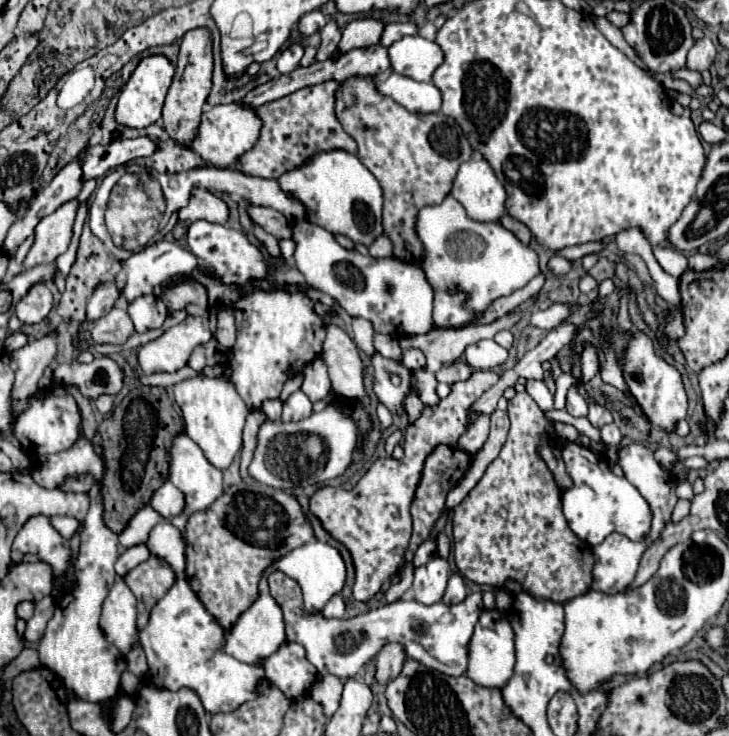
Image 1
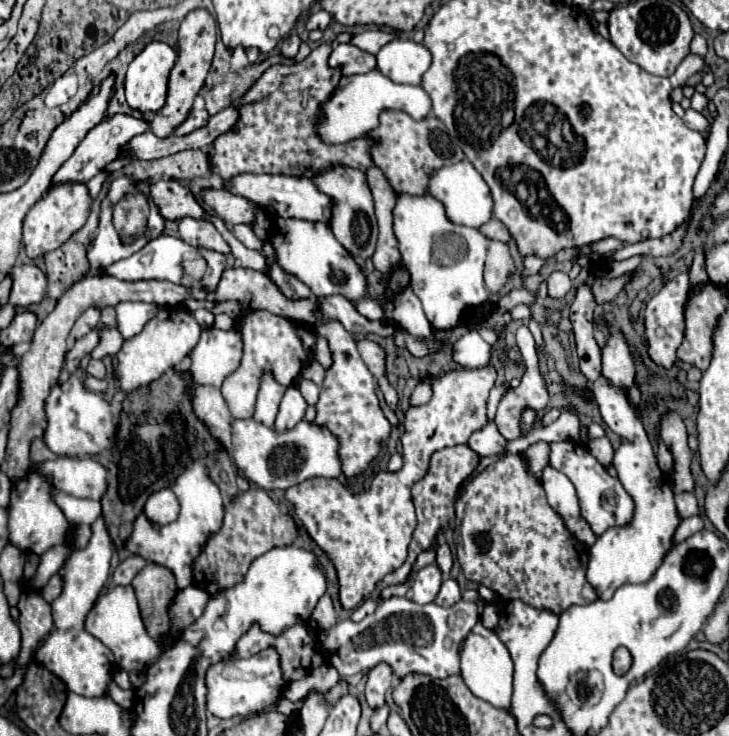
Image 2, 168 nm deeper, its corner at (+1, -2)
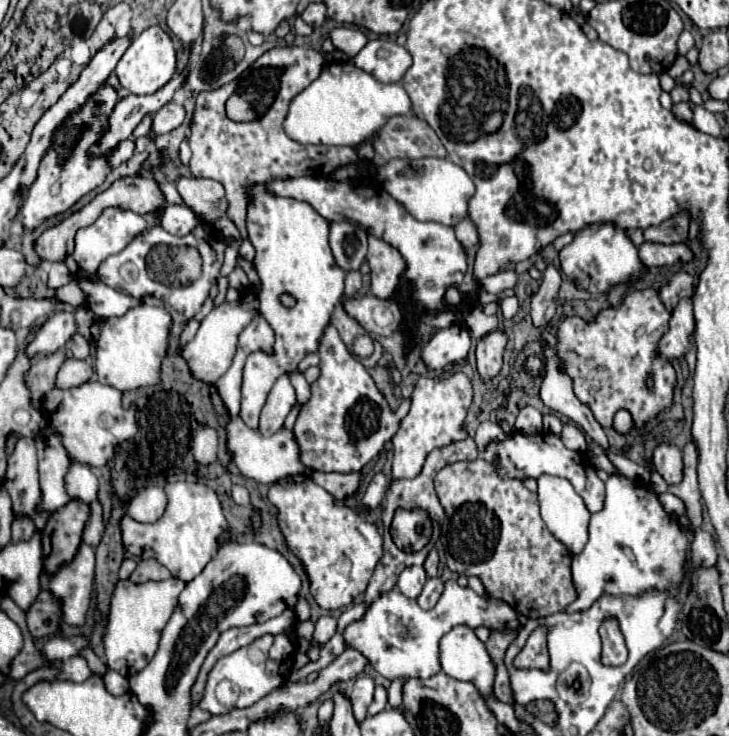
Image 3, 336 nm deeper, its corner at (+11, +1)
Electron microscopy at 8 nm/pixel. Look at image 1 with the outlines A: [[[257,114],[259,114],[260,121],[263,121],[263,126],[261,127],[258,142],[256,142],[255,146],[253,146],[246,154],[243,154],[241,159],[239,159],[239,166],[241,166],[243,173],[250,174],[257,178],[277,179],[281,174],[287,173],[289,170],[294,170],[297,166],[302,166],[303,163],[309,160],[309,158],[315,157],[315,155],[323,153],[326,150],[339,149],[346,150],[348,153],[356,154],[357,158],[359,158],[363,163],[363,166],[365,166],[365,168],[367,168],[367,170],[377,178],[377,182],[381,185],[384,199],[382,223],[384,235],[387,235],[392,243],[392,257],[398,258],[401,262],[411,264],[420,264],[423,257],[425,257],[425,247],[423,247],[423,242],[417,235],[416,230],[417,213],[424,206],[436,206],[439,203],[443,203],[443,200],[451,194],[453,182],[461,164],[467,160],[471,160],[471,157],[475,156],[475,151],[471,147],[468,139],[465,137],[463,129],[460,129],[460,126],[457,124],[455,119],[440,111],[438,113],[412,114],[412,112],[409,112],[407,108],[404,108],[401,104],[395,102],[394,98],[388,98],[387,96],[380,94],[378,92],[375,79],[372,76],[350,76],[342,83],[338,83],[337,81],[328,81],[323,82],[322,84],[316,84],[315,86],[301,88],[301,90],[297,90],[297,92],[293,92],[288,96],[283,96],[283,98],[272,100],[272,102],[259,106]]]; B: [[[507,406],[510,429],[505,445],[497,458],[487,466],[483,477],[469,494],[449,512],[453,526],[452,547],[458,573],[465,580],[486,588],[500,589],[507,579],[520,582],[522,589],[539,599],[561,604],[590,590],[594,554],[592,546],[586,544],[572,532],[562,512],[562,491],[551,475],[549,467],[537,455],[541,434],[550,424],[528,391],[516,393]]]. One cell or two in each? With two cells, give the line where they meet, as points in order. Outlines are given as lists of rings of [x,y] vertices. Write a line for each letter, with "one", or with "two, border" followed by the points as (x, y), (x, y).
A: two, border (340, 83), (334, 95), (334, 112), (342, 129), (356, 144), (356, 153)
B: one

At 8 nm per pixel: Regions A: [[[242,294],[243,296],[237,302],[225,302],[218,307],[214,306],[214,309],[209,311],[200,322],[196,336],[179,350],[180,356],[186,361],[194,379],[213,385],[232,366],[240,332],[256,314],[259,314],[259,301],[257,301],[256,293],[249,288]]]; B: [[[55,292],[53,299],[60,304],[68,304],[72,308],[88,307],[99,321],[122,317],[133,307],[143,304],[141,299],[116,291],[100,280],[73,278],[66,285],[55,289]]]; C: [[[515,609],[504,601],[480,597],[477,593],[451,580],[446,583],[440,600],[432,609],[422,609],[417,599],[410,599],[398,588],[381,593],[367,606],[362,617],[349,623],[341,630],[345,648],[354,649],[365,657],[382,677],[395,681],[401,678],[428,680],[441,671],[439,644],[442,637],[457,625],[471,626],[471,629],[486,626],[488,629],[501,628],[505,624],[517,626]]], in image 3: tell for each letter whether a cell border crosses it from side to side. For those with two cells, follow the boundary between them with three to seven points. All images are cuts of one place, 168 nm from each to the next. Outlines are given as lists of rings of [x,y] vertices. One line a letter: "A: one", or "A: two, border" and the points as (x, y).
A: one
B: two, border (79, 280), (79, 286), (87, 295), (85, 305)
C: one

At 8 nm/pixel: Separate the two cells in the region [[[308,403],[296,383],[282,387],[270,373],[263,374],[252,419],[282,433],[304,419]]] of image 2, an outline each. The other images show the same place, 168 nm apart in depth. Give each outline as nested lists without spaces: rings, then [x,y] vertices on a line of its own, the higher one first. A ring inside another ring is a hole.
[[[270,373],[263,374],[252,419],[273,428],[285,390]]]
[[[296,383],[286,387],[284,395],[279,404],[279,412],[273,430],[282,433],[290,428],[294,428],[298,422],[304,419],[304,414],[308,403],[304,400]]]

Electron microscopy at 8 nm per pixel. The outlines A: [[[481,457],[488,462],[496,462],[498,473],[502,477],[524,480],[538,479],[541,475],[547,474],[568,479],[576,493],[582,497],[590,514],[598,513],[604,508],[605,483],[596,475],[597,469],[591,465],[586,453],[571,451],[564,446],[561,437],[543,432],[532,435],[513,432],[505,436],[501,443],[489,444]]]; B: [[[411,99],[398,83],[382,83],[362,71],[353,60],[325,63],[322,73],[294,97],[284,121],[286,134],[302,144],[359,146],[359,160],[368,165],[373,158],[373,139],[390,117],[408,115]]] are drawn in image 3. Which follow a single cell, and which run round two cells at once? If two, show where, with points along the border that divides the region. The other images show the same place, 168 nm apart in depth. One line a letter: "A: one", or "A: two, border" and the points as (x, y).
A: one
B: one

